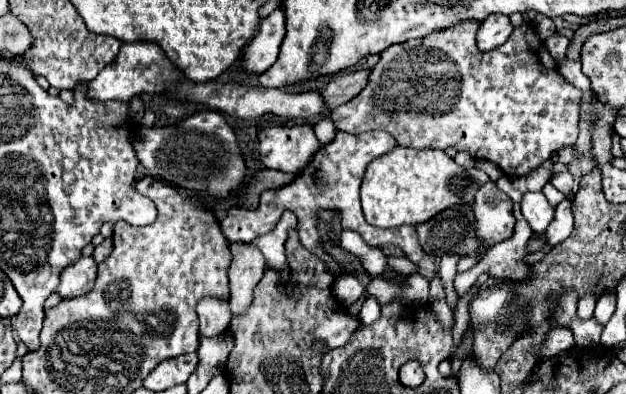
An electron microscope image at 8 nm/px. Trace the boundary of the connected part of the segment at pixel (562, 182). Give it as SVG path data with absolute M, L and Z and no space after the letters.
M568 171L560 172L555 174L550 182L561 193L570 193L572 191L572 183L574 183L574 177Z

